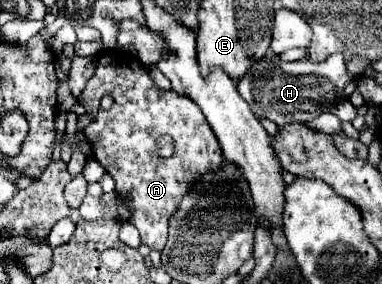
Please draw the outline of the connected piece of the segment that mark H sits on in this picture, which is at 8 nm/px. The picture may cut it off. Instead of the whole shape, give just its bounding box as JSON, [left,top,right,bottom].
[237,50,359,126]

